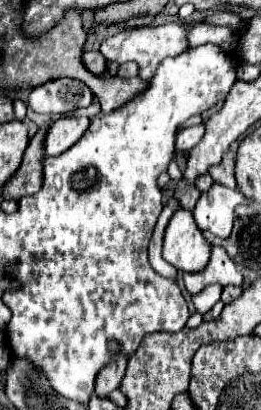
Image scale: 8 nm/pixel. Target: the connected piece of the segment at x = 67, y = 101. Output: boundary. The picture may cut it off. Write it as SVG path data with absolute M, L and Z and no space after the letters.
M71 77L53 79L29 93L27 105L41 115L61 115L79 107L89 107L93 101L91 89Z

